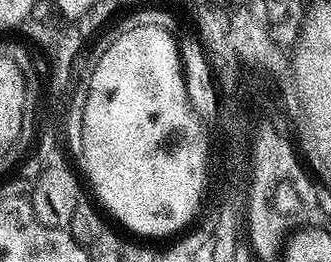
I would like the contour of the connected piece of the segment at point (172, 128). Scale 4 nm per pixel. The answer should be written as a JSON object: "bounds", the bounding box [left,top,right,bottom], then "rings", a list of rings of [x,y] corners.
{"bounds":[83,22,205,238],"rings":[[[141,22],[137,24],[138,28],[129,28],[126,30],[122,36],[117,36],[113,41],[109,44],[109,49],[106,50],[105,53],[102,54],[101,57],[97,60],[97,65],[93,68],[93,73],[89,76],[89,88],[85,92],[86,96],[86,108],[83,110],[83,172],[87,177],[88,183],[91,185],[91,192],[94,197],[97,196],[101,199],[100,207],[104,209],[106,213],[110,212],[111,215],[114,216],[115,219],[118,220],[119,223],[122,224],[125,228],[130,228],[131,231],[134,232],[134,237],[137,238],[145,238],[141,236],[164,236],[165,238],[172,237],[173,234],[171,230],[173,228],[177,229],[177,224],[189,224],[189,212],[193,212],[194,206],[197,205],[197,192],[201,192],[201,160],[205,160],[205,144],[201,144],[201,132],[197,132],[197,120],[193,120],[193,116],[189,116],[189,104],[185,104],[185,91],[187,90],[187,86],[181,88],[181,77],[185,75],[185,72],[182,68],[181,64],[181,50],[178,44],[178,41],[174,38],[171,33],[168,32],[168,27],[162,26],[157,22]]]}

